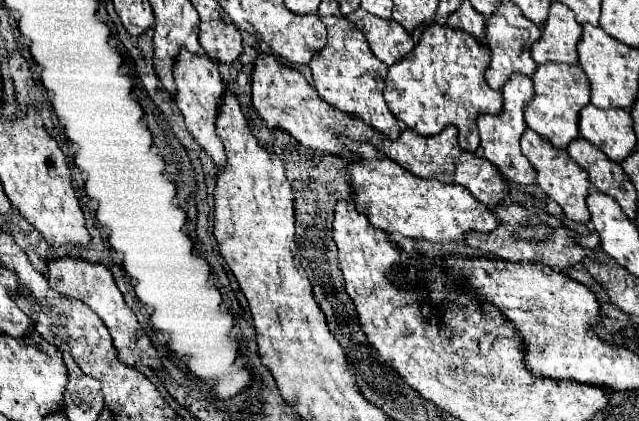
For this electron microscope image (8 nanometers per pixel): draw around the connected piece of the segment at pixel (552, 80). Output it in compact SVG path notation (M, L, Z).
M540 64L532 74L534 96L524 108L526 126L548 138L552 146L566 148L578 138L578 114L590 102L588 86L584 86L584 70L578 64Z

